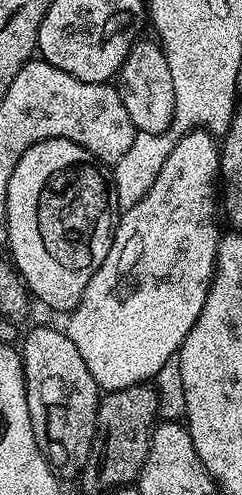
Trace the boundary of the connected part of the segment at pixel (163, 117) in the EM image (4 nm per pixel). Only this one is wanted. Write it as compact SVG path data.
M156 41L134 42L116 75L115 85L134 131L163 133L174 125L173 117L179 113L179 107L175 102L174 85L171 84L171 68L167 64L167 56Z

